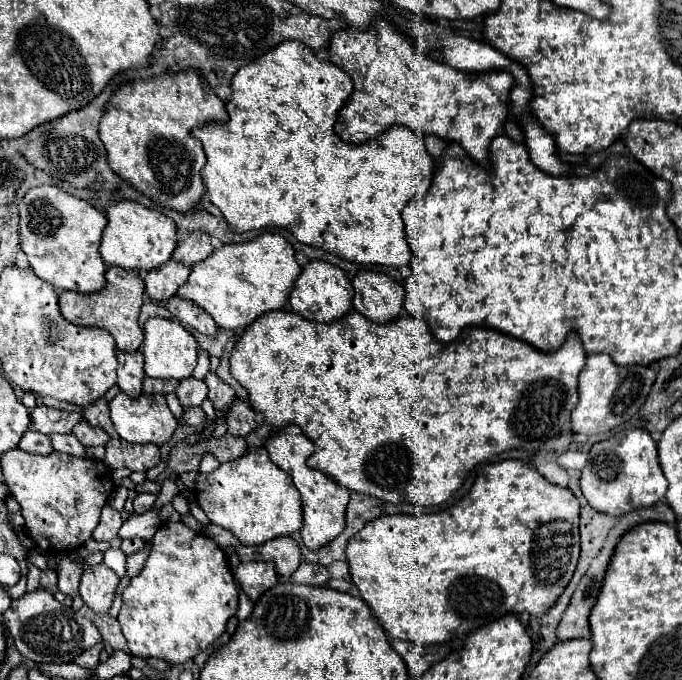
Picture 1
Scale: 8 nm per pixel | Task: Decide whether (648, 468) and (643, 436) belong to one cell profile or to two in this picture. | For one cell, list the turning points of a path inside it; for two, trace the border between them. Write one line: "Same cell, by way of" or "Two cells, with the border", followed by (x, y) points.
Same cell, by way of (645, 463), (650, 450)

